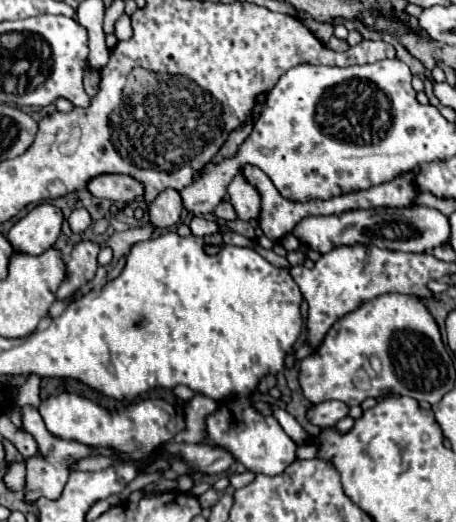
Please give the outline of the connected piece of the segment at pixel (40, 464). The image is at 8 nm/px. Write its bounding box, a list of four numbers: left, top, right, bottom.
[23,407,115,503]

